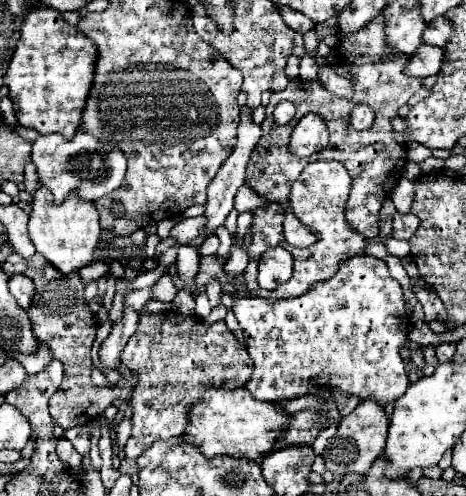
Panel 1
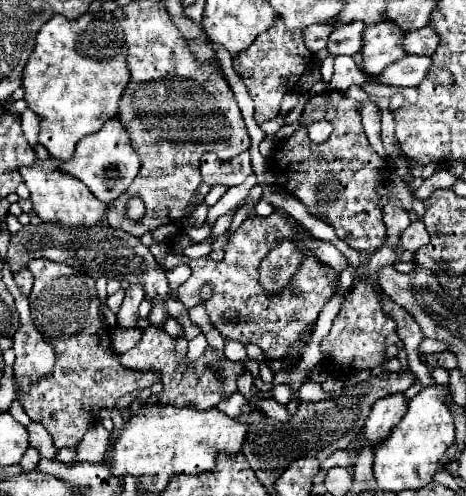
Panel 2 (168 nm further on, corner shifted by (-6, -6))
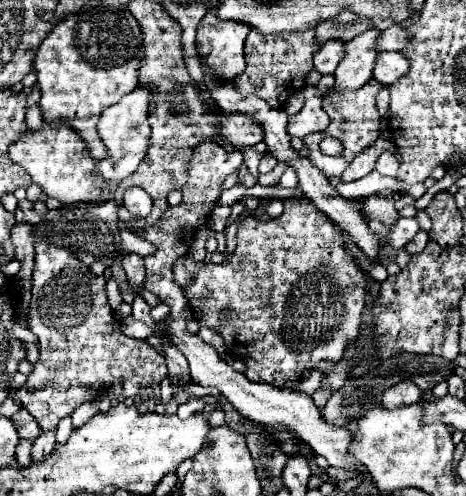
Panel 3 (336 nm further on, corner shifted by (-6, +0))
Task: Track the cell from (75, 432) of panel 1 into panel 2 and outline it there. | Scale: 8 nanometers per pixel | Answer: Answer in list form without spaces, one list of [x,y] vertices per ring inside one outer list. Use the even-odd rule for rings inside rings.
[[[31,422],[31,424],[27,426],[27,432],[29,432],[29,444],[31,444],[33,448],[37,448],[37,450],[43,454],[43,458],[53,458],[53,456],[55,456],[57,450],[51,446],[51,438],[49,438],[49,434],[43,430],[43,426]]]

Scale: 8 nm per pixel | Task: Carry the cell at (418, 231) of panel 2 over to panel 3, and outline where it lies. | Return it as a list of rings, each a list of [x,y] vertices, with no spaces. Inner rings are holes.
[[[419,230],[419,232],[415,234],[415,238],[405,246],[405,250],[407,250],[409,254],[417,254],[417,252],[421,252],[421,250],[427,246],[427,242],[429,242],[427,232],[425,232],[425,230]]]

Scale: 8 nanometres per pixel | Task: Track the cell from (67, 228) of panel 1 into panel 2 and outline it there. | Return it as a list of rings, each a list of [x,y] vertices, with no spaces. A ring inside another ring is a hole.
[[[47,158],[47,160],[37,160],[31,166],[19,166],[19,174],[23,176],[29,192],[31,192],[31,202],[33,210],[43,222],[53,222],[57,220],[59,224],[85,224],[85,226],[95,226],[101,222],[101,218],[107,212],[107,204],[97,200],[91,190],[71,174],[61,172],[61,160]]]

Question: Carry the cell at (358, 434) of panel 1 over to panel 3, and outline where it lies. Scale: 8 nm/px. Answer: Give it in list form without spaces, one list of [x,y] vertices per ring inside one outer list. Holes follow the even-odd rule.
[[[407,380],[407,382],[399,382],[387,390],[383,394],[381,406],[383,408],[399,408],[399,406],[415,404],[415,402],[421,402],[421,390],[411,380]]]

